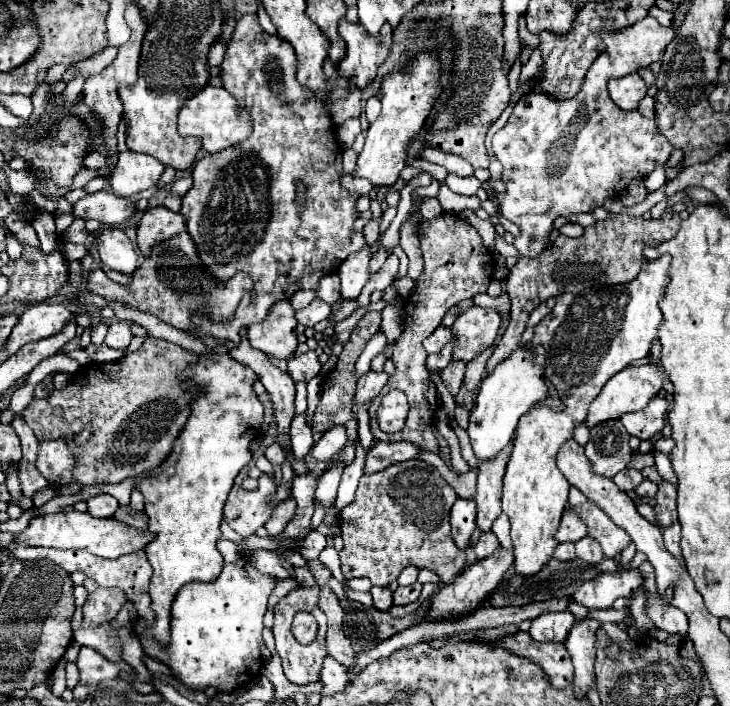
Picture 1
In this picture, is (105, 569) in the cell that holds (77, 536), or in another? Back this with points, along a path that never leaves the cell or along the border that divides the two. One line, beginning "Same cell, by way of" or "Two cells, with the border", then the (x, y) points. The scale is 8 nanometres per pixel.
Two cells, with the border (13, 543), (56, 550), (87, 550), (96, 556), (109, 559), (120, 558), (120, 556), (144, 549)

